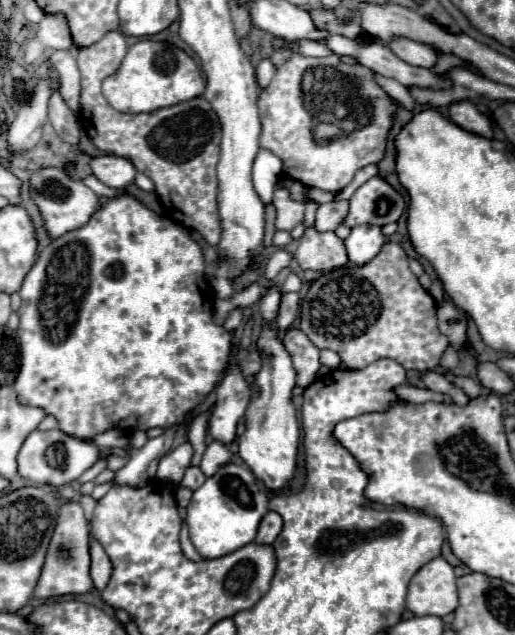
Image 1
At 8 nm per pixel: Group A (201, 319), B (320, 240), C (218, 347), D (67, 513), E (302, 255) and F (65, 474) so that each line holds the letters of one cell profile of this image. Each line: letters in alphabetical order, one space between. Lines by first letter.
A C
B E
D
F

